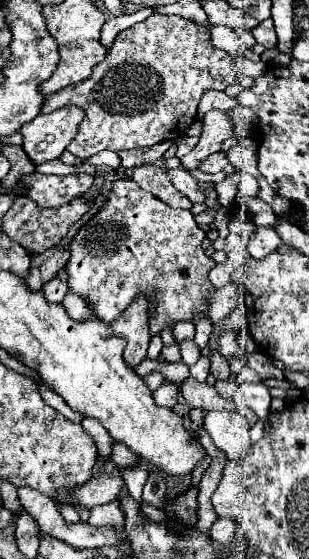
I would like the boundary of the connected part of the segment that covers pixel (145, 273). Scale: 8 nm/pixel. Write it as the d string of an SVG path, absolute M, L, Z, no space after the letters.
M118 179L112 183L108 199L100 211L78 229L66 247L70 253L64 267L68 275L68 287L72 293L84 297L92 305L96 317L106 323L118 319L118 315L136 297L146 297L148 305L152 307L148 319L150 335L160 335L164 329L174 327L178 321L194 321L196 317L208 319L210 295L216 291L216 287L208 281L208 273L216 263L212 257L206 257L204 249L200 247L204 237L206 233L194 221L192 211L172 209L152 193L140 189L136 181Z

